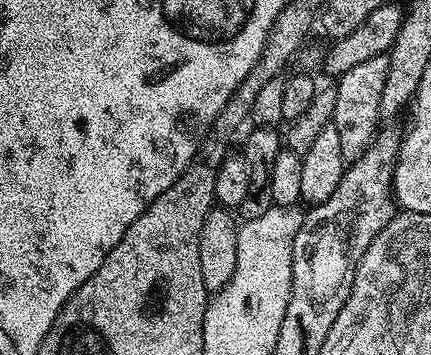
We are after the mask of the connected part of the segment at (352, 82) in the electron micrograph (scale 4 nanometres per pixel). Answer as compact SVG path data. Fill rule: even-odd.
M388 55L374 56L374 60L366 60L350 68L335 83L336 99L332 102L332 118L330 124L338 128L338 136L342 140L342 156L345 163L358 160L370 148L381 125L380 105L382 104L382 87L386 84L386 72L390 72Z

